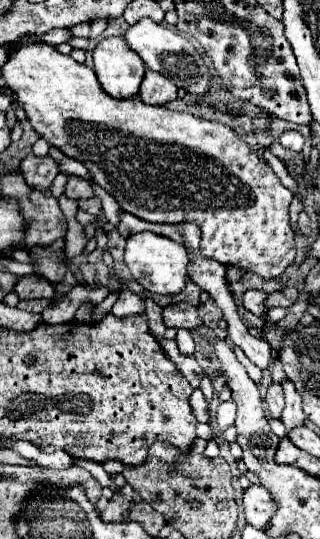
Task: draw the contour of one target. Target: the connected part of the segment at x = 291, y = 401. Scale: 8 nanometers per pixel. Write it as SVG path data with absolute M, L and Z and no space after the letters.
M288 378L282 382L282 388L284 388L284 396L286 396L286 408L282 412L282 422L286 424L286 432L288 432L288 430L292 430L292 426L302 426L304 412L300 406L302 398Z

